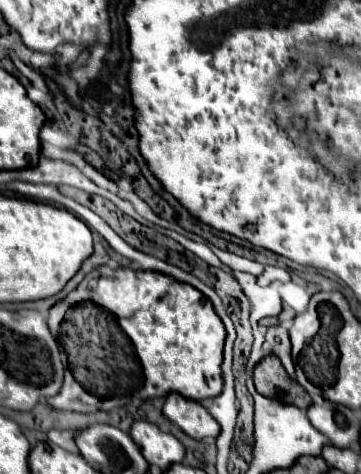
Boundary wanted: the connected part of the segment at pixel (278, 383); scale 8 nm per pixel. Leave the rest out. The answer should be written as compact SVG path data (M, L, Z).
M275 354L265 356L255 366L253 380L255 380L257 392L263 396L287 400L289 404L293 404L297 408L307 408L311 404L311 398L305 392L305 388L301 384L297 384L293 378L289 378L289 374L285 372L285 368L281 366L281 362Z

